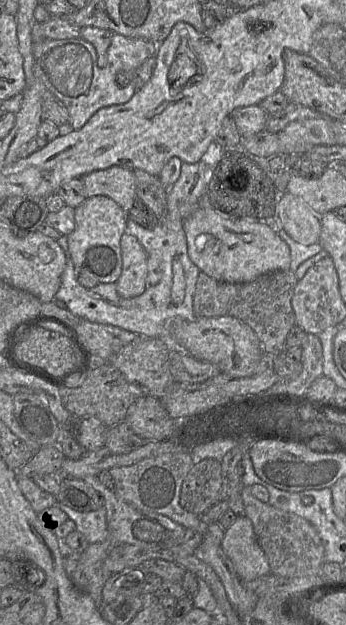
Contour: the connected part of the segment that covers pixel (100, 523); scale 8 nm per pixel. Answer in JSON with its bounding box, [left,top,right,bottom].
[57,503,107,544]

